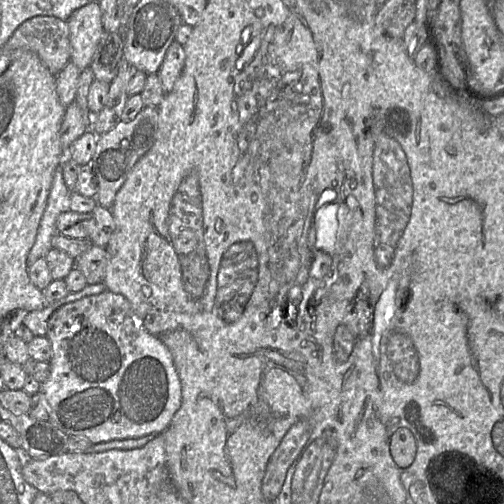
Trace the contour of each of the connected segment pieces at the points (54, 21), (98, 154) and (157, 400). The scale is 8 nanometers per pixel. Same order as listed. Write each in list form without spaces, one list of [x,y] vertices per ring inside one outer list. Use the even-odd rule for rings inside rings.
[[[37,16],[22,23],[4,44],[2,52],[18,49],[34,52],[54,76],[70,62],[71,43],[68,23],[54,16]]]
[[[144,106],[130,121],[121,121],[113,129],[98,137],[90,164],[98,185],[97,204],[111,208],[115,196],[124,184],[134,165],[150,150],[158,132],[158,107]]]
[[[105,291],[97,295],[91,295],[66,304],[57,309],[49,318],[46,337],[52,347],[52,358],[49,361],[50,375],[41,383],[42,392],[49,404],[48,421],[68,435],[83,436],[93,444],[112,440],[124,440],[141,438],[151,434],[162,433],[170,424],[174,414],[181,405],[181,382],[176,371],[172,355],[168,348],[155,336],[145,330],[141,320],[134,313],[128,300],[117,293]]]

